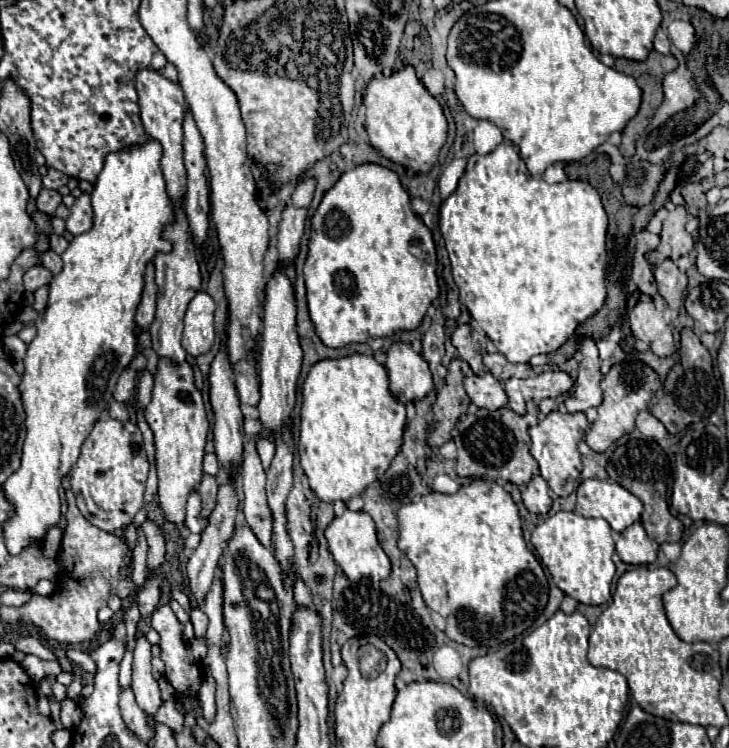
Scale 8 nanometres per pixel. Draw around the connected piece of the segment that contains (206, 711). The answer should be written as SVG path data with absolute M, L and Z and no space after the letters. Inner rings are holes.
M207 675L203 681L203 687L201 687L201 705L203 705L203 717L209 723L215 717L215 689L217 689L215 679L211 675Z

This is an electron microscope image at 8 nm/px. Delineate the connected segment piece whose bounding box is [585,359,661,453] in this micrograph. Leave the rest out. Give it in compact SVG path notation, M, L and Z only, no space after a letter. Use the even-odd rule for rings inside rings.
M633 359L633 361L623 361L617 363L609 369L609 373L603 377L601 381L601 389L603 389L603 403L597 407L599 417L597 421L591 425L591 429L585 435L585 443L597 451L603 453L611 443L615 443L617 439L621 439L623 435L631 433L635 427L635 417L647 409L647 403L651 401L651 397L655 395L655 391L659 389L661 381L657 377L657 373L647 367L645 363Z

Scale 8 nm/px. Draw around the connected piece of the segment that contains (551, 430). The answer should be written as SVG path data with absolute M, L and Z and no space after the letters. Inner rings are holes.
M553 411L543 421L539 421L535 427L529 429L531 455L539 463L541 477L547 481L547 485L559 497L567 497L579 487L579 481L581 481L579 479L579 475L581 475L581 455L577 451L577 445L585 435L585 427L589 427L589 423L587 423L587 417L583 413Z

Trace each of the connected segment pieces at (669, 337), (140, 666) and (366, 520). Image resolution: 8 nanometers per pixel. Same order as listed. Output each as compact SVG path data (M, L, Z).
M641 293L639 303L629 313L629 323L633 335L645 341L655 355L669 357L675 353L672 331L678 315L679 309L671 309L661 293L655 297Z
M145 635L137 637L137 645L133 651L133 681L131 689L135 693L137 705L153 715L161 705L161 689L157 679L151 675L151 643Z
M345 509L345 513L341 517L335 517L329 527L325 529L325 537L329 543L329 551L335 559L335 563L343 569L343 573L357 581L361 577L373 577L373 579L387 579L391 573L391 563L389 557L385 555L385 551L381 549L377 535L375 535L375 523L371 519L371 515L367 515L365 511L349 511Z

